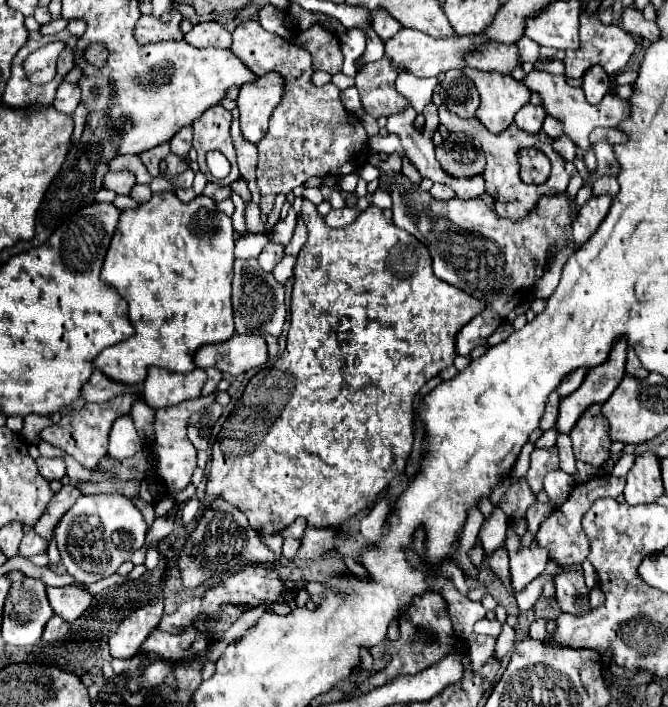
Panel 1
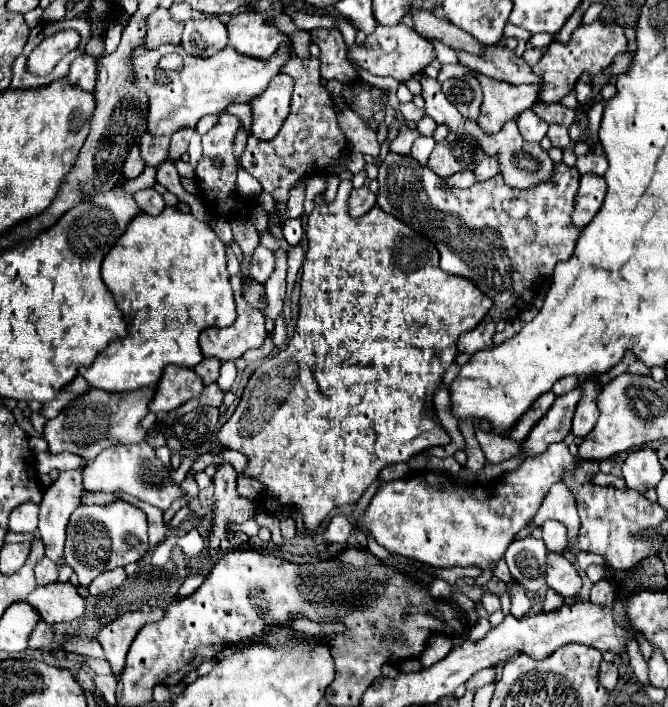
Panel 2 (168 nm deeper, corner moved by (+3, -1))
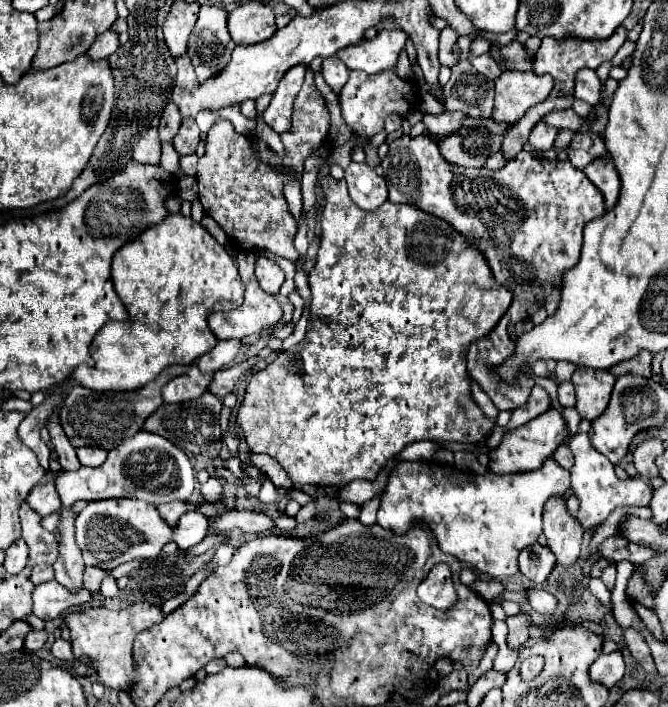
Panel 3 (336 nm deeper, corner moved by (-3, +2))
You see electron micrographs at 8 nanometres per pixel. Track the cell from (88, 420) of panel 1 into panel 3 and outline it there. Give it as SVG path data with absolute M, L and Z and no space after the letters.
M175 365L175 367L169 367L165 369L155 381L151 381L149 385L141 387L141 389L135 389L133 393L93 393L93 389L85 389L81 385L73 385L73 389L67 393L65 401L63 401L63 407L59 409L59 423L65 431L65 435L69 437L71 445L77 449L77 447L101 447L105 451L113 449L115 445L119 445L125 437L133 437L133 433L141 431L143 429L143 423L147 421L147 417L157 409L161 407L161 387L173 379L175 375L181 375L185 373L185 369L189 367L183 367L183 365Z

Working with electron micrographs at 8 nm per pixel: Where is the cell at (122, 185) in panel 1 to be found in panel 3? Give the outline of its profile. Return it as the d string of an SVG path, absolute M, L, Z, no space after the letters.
M149 129L149 133L145 133L145 137L141 137L141 141L137 143L137 149L133 149L133 159L137 163L149 163L149 165L157 165L161 157L161 141L157 137L157 129Z

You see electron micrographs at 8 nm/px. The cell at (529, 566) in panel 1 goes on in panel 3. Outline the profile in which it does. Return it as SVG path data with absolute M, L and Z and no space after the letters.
M533 543L519 553L519 571L523 577L527 577L535 585L545 583L551 571L555 569L555 565L557 561L547 545Z

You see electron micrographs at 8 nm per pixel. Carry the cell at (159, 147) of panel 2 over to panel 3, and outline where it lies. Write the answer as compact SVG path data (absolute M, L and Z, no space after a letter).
M167 103L167 107L163 109L163 115L161 115L161 121L159 121L159 137L161 137L161 143L171 141L177 135L179 127L181 127L181 119L177 115L177 105Z

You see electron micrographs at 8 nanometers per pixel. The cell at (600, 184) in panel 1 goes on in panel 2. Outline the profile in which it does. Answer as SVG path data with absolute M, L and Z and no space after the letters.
M589 150L589 154L585 154L585 156L579 156L575 166L577 166L577 170L581 174L589 174L591 172L591 174L603 176L607 172L607 160L605 160L605 156L595 154L593 150Z

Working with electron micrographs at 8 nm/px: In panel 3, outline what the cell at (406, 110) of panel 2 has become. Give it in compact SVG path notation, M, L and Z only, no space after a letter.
M423 113L423 125L425 129L429 129L433 135L447 135L447 133L455 133L461 129L461 117L463 113L441 113L441 115L431 115L431 113Z

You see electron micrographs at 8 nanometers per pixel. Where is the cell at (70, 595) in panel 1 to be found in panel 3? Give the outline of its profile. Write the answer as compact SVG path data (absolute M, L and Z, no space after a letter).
M47 581L37 585L33 591L33 615L37 615L43 621L51 621L73 607L83 607L91 601L91 597L93 595L85 589L73 593L57 581Z

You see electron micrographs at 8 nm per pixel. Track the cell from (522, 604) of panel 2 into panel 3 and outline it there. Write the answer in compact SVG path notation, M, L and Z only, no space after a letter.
M529 589L529 591L527 591L527 601L529 601L529 605L531 605L535 611L543 613L545 617L551 617L553 611L555 611L555 607L557 607L555 597L553 597L549 591L545 591L545 589L541 589L541 593L539 593L537 589Z

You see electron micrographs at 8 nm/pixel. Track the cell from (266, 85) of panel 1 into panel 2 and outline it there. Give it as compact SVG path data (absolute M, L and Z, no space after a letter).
M277 74L269 88L251 100L253 106L253 136L261 140L271 140L277 136L283 120L289 114L289 100L293 92L293 80L287 74Z

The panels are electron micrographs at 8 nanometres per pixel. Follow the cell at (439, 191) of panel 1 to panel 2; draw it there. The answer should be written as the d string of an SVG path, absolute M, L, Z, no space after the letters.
M459 172L459 174L451 176L451 178L447 178L445 182L447 182L447 186L451 186L451 188L469 188L469 186L473 186L477 180L475 180L475 174L473 174L473 172Z

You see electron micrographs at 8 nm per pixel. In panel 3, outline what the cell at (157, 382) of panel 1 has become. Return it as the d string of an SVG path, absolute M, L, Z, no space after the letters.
M191 365L187 373L173 377L163 387L163 403L181 403L181 401L197 399L207 391L211 381L213 381L211 373L201 373L197 365Z

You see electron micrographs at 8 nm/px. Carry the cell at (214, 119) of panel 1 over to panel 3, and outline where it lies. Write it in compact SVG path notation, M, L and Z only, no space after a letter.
M221 119L209 131L205 139L205 155L197 165L197 183L199 183L199 201L209 217L213 217L231 243L243 251L265 247L271 253L291 259L297 259L293 247L293 237L297 233L295 221L289 213L287 201L283 197L281 175L265 165L257 165L249 157L251 139L237 133L231 121Z

